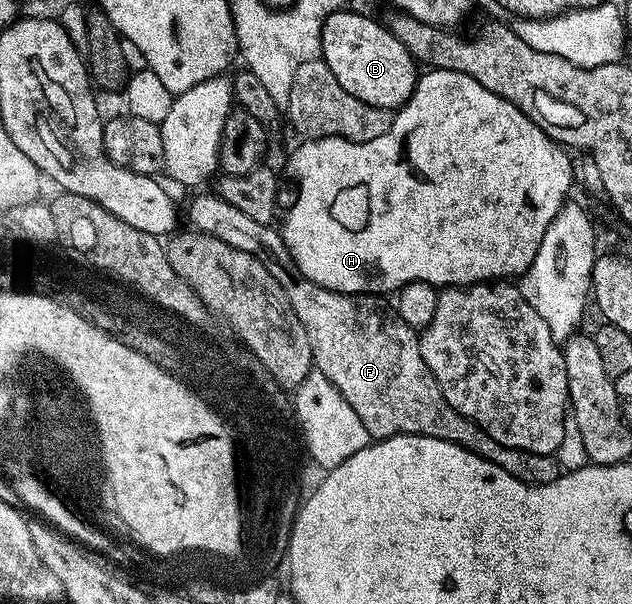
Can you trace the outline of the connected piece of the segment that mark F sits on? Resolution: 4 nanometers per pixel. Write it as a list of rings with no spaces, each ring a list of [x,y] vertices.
[[[198,192],[194,199],[190,202],[190,222],[195,231],[200,234],[213,234],[214,237],[224,240],[224,244],[232,244],[232,248],[240,248],[240,252],[248,252],[256,260],[260,260],[260,264],[264,264],[264,268],[268,268],[272,280],[276,280],[276,284],[280,284],[280,288],[284,288],[284,292],[288,296],[288,304],[290,310],[296,312],[296,320],[300,320],[300,324],[304,324],[304,332],[308,332],[308,344],[312,348],[312,356],[314,357],[314,365],[324,376],[328,376],[328,380],[332,380],[334,387],[340,392],[340,396],[344,396],[344,400],[348,400],[348,404],[352,408],[352,412],[356,412],[356,416],[360,416],[360,424],[364,424],[364,428],[368,428],[371,439],[381,440],[391,438],[397,434],[419,434],[420,436],[432,436],[436,440],[448,440],[452,444],[456,444],[465,450],[471,450],[473,454],[478,454],[486,462],[496,464],[500,468],[504,468],[504,472],[508,472],[508,476],[516,476],[516,480],[527,482],[533,486],[543,486],[544,484],[552,484],[552,480],[556,480],[560,473],[559,463],[556,457],[548,454],[537,454],[536,452],[524,452],[520,448],[508,448],[504,444],[500,444],[496,440],[492,440],[492,436],[488,436],[488,432],[484,432],[472,420],[468,420],[460,412],[456,412],[456,408],[452,408],[452,404],[448,404],[448,400],[444,400],[444,392],[440,392],[440,388],[436,384],[436,376],[432,376],[432,372],[428,368],[428,364],[424,364],[422,353],[418,347],[420,341],[419,335],[408,324],[404,324],[404,320],[400,320],[397,309],[393,305],[386,303],[387,299],[382,296],[372,294],[341,294],[340,292],[332,292],[323,286],[317,286],[312,280],[308,280],[300,272],[300,268],[296,268],[294,263],[294,255],[288,252],[288,248],[284,244],[281,233],[273,225],[265,226],[264,224],[256,224],[256,220],[252,220],[252,216],[248,216],[248,212],[240,212],[240,208],[236,208],[232,204],[228,204],[228,200],[219,198],[217,193],[202,194],[206,192]]]

